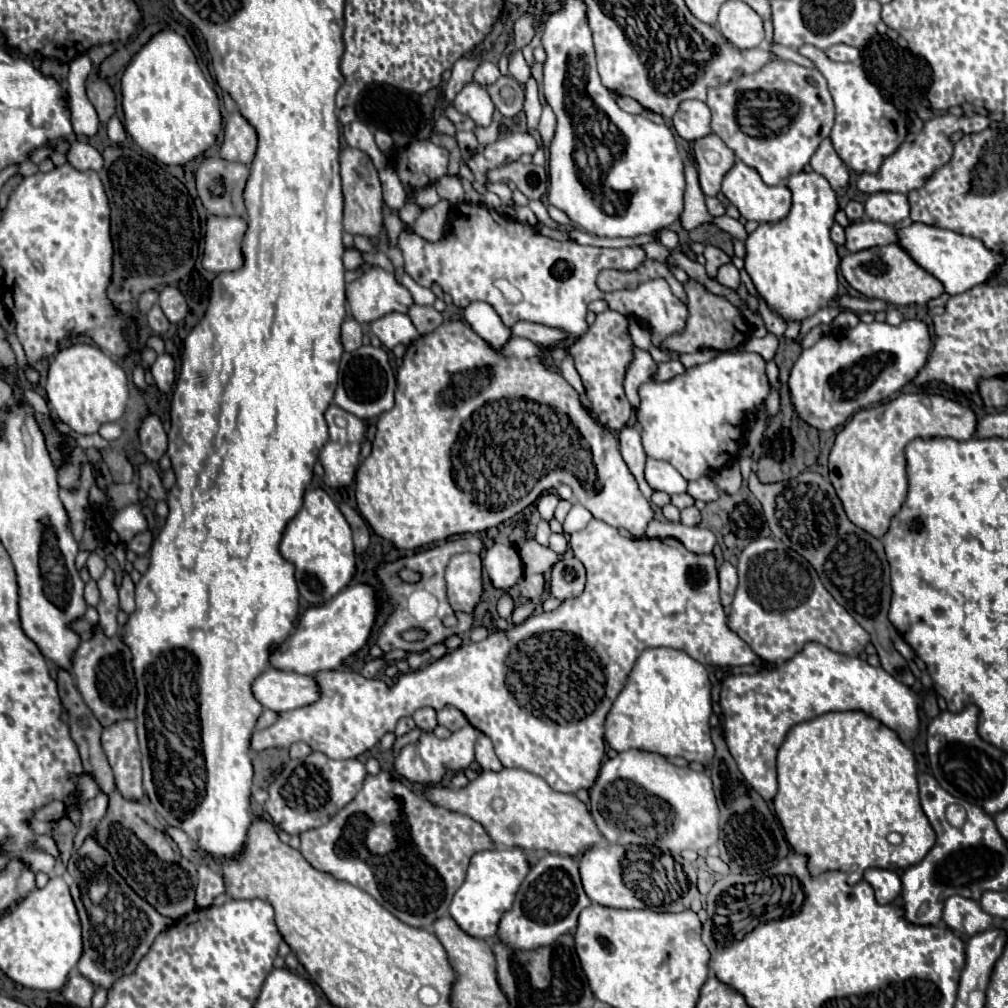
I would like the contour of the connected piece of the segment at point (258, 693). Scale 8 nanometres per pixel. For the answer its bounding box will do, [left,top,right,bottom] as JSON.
[253,667,321,713]

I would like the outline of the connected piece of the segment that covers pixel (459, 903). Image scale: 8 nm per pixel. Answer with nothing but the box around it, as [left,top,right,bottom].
[449,847,529,939]

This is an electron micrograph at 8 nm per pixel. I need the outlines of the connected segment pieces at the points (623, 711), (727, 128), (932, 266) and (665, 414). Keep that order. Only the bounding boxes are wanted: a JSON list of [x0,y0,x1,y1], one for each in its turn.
[[605,647,715,765],[705,57,835,185],[899,223,1005,295],[637,353,769,481]]

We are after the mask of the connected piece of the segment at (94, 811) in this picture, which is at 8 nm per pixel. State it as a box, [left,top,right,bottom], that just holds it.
[73,793,107,849]

